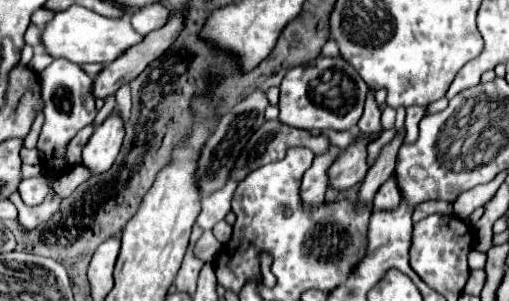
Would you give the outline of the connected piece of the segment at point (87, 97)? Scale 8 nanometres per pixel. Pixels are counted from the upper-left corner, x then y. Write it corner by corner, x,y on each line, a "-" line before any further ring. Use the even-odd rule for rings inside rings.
55,59
45,71
41,71
39,77
41,77
41,91
45,103
45,123
41,127
37,149
47,155
45,163
49,167
65,171
67,163
63,163
63,153
67,143
73,139
77,129
91,125
97,115
95,97
93,97
93,79
79,65
73,65
65,59

